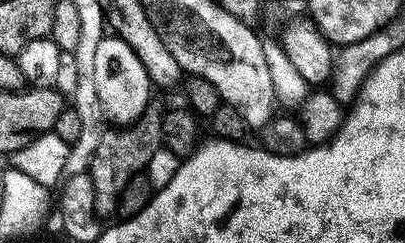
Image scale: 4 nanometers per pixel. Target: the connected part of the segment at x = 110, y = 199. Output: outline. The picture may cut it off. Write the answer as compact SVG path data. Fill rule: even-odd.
M149 107L131 125L108 128L101 135L101 144L97 151L93 151L91 160L91 182L93 183L93 197L100 218L107 219L110 213L114 214L119 208L119 196L125 191L125 183L129 179L140 176L146 170L149 159L163 144L163 113Z

